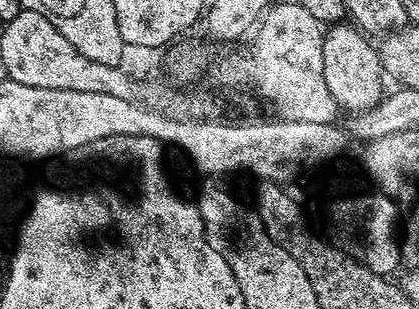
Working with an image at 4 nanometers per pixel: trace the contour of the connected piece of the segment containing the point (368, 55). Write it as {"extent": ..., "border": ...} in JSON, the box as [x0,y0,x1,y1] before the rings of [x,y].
{"extent":[323,23,381,114],"border":[[[350,23],[334,24],[325,32],[323,42],[323,78],[327,82],[327,90],[331,90],[331,98],[345,111],[362,114],[380,104],[381,92],[381,54],[376,47],[369,45],[370,37],[353,27]]]}

